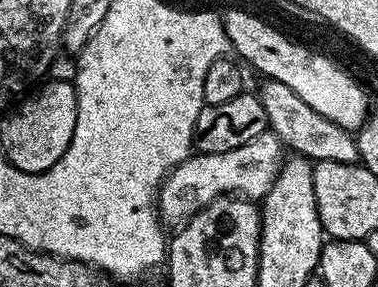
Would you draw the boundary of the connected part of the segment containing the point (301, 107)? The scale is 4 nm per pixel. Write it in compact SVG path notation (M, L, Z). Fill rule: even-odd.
M269 79L261 82L260 96L266 112L266 124L269 132L275 133L283 146L291 154L305 157L307 161L331 161L332 163L355 163L358 161L358 142L355 134L349 129L332 123L332 119L324 119L320 111L312 111L292 87L285 83Z

